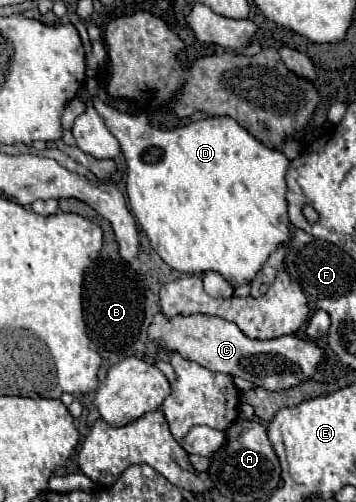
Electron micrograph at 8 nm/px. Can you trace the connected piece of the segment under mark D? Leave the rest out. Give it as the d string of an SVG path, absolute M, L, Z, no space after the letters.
M94 75L86 77L86 89L98 115L106 121L110 133L118 139L122 155L126 157L128 177L126 193L140 227L148 235L152 249L180 273L216 271L232 285L252 281L260 265L268 259L272 249L288 241L290 223L286 213L286 169L288 159L282 151L268 149L242 129L232 117L206 117L176 129L152 127L146 115L122 113L98 99L98 81Z

